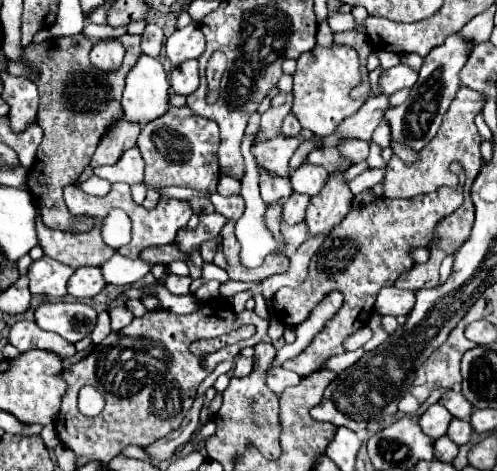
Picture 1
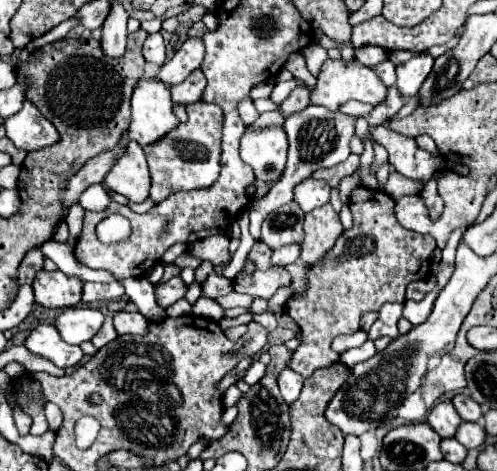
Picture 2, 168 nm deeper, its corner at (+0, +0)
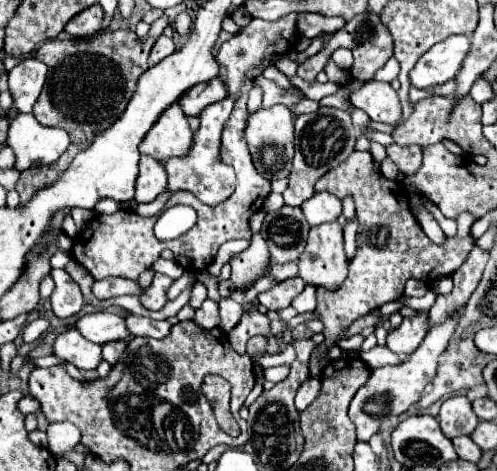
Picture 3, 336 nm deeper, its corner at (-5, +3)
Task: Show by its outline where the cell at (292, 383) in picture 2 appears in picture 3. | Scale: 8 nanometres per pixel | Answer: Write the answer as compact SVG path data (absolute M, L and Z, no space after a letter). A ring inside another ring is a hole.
M307 379L305 383L301 383L301 387L297 389L297 395L295 395L295 407L297 411L303 411L319 393L321 389L321 381L319 379Z

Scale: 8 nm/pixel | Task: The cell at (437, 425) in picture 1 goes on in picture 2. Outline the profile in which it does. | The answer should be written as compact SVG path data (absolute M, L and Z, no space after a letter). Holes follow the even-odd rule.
M440 402L436 404L430 414L428 414L428 424L442 436L442 438L452 438L460 426L462 418L458 416L456 408L452 402Z

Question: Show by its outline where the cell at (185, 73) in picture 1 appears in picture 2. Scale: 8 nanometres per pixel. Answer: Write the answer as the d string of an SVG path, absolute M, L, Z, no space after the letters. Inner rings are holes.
M196 70L182 84L176 84L170 88L172 90L172 102L182 104L182 106L188 106L192 102L200 102L204 88L206 88L206 78L204 78L202 70Z

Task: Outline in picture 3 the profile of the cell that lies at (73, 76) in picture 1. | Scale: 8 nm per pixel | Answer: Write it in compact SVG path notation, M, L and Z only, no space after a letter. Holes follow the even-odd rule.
M159 17L143 39L139 39L133 31L119 29L85 39L51 39L35 51L35 57L49 67L49 75L37 103L33 105L33 115L47 127L65 129L71 135L71 145L55 163L29 167L21 173L21 179L17 183L21 205L29 203L29 199L33 199L37 191L53 185L67 171L71 159L77 153L85 151L85 147L93 143L97 133L101 133L121 117L121 111L125 111L129 99L133 97L133 91L137 89L137 79L149 69L147 59L151 45L167 25L167 17Z

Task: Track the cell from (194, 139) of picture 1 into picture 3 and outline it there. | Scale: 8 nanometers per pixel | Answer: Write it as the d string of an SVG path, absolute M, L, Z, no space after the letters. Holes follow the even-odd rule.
M227 97L223 101L217 101L209 107L205 107L205 111L199 115L201 119L201 125L199 129L193 133L193 145L189 149L187 155L183 157L173 157L173 159L167 159L163 163L169 179L167 179L167 191L163 191L153 203L147 203L147 205L137 205L137 213L143 215L143 217L151 217L151 215L157 215L163 211L167 199L171 197L171 193L175 191L191 191L199 201L203 201L205 205L217 205L219 199L227 199L233 189L235 189L235 173L233 173L233 167L229 167L227 163L221 163L219 159L219 153L221 153L221 131L231 115L231 109L233 109L233 97Z

